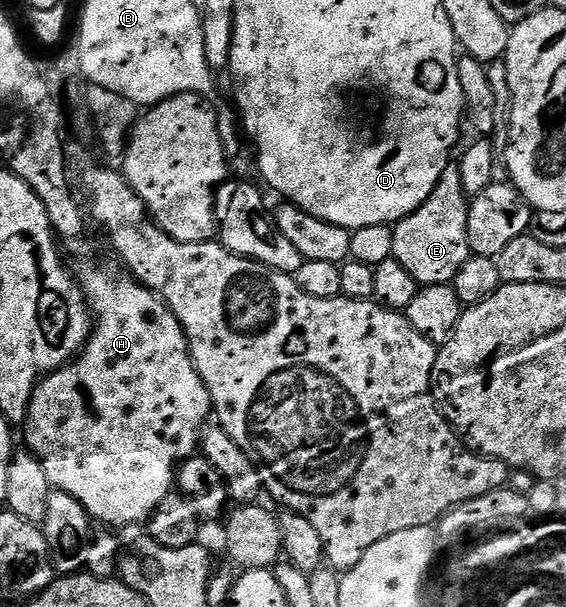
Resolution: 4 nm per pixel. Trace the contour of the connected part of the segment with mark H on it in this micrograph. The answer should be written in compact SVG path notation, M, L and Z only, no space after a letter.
M120 266L117 267L89 267L82 275L79 275L81 292L85 294L85 305L93 318L89 338L85 340L85 346L81 348L76 358L60 367L58 371L52 371L33 388L29 412L26 413L23 424L26 443L24 446L29 454L36 457L43 465L43 473L47 473L50 488L63 493L71 493L71 497L75 497L75 501L79 501L83 509L87 509L89 516L98 524L108 525L113 529L133 527L136 523L148 524L159 501L163 501L174 490L175 476L181 464L198 454L203 428L210 422L208 419L211 419L207 385L195 369L189 352L189 342L180 321L173 316L173 311L161 300L157 292L148 291L132 275L126 273Z

